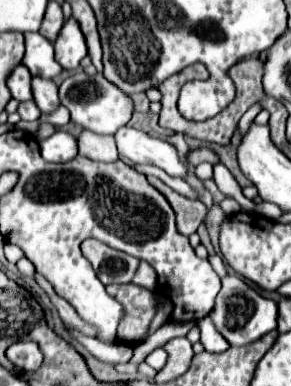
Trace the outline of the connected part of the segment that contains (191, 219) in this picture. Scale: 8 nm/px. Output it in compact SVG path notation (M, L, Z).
M148 176L148 182L166 196L172 210L176 212L176 228L178 228L178 232L184 234L184 236L192 236L196 232L196 228L204 222L204 218L208 214L208 208L202 202L188 200L188 198L180 196L178 192L174 192L170 186L166 186L156 176Z

